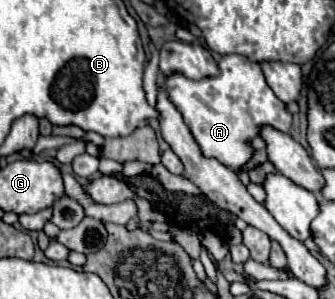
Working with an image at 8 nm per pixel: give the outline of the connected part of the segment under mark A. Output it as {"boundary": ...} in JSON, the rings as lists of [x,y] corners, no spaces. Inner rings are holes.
{"boundary":[[[224,55],[218,77],[194,81],[182,73],[170,73],[166,77],[166,91],[200,143],[204,155],[220,159],[220,163],[236,171],[250,159],[252,147],[246,141],[256,137],[262,125],[270,123],[276,129],[288,129],[292,121],[286,105],[268,91],[264,75],[260,75],[260,65],[242,55]]]}

